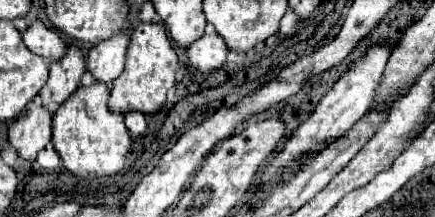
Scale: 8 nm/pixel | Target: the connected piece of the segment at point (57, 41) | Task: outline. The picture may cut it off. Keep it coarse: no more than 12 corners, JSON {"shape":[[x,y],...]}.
{"shape":[[40,19],[22,31],[30,51],[58,61],[66,43]]}

